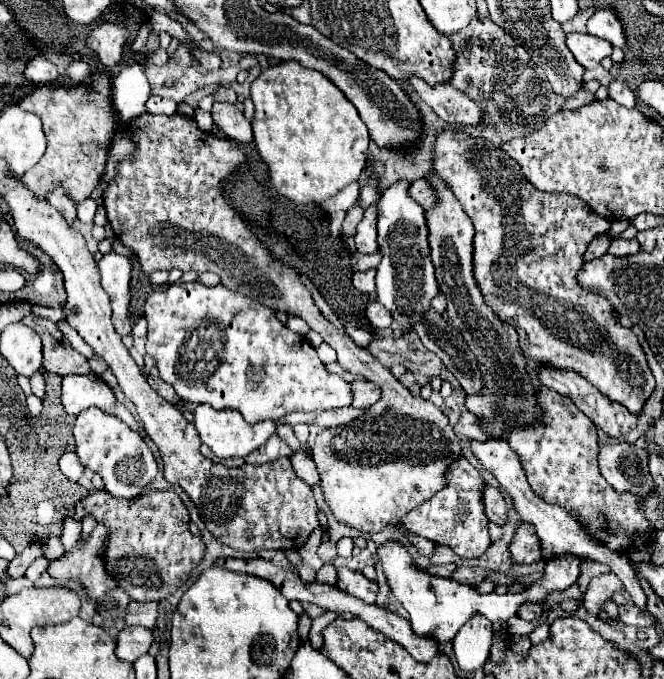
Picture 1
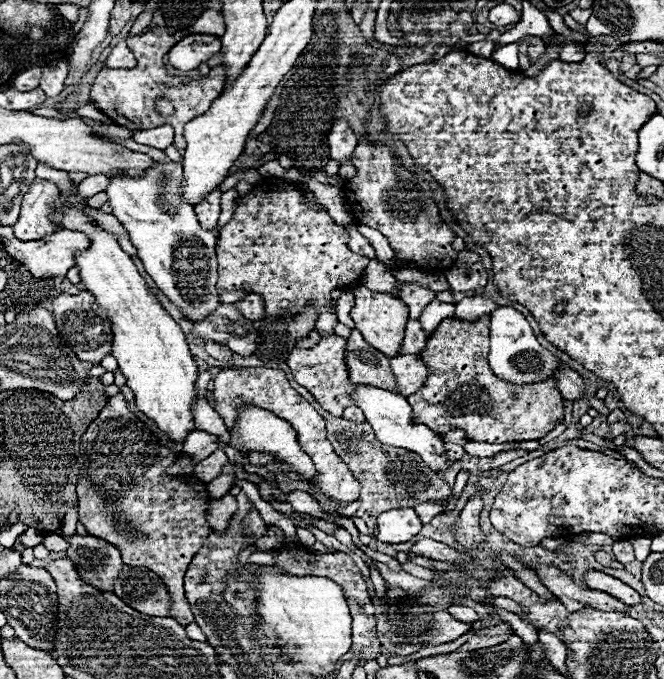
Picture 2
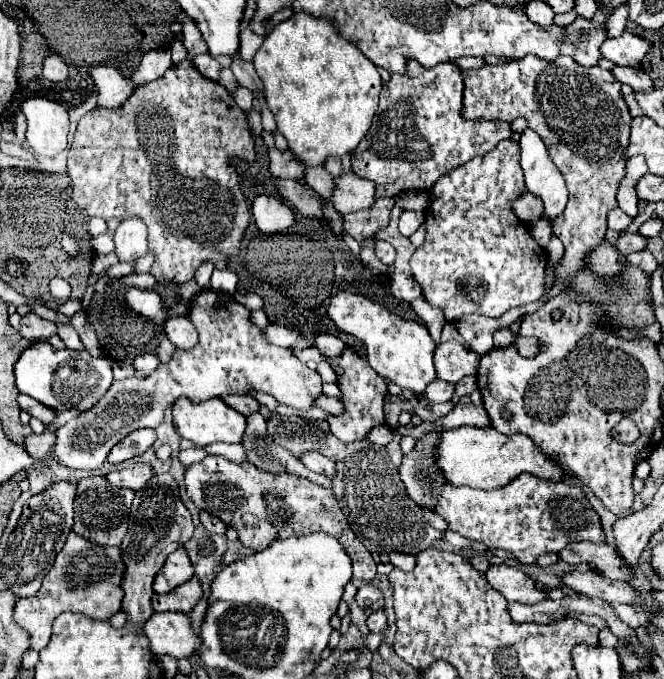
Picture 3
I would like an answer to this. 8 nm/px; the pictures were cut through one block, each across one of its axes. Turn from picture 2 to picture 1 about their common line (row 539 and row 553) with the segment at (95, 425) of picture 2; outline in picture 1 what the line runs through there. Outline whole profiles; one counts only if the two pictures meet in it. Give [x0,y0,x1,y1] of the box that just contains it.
[74,492,206,602]

